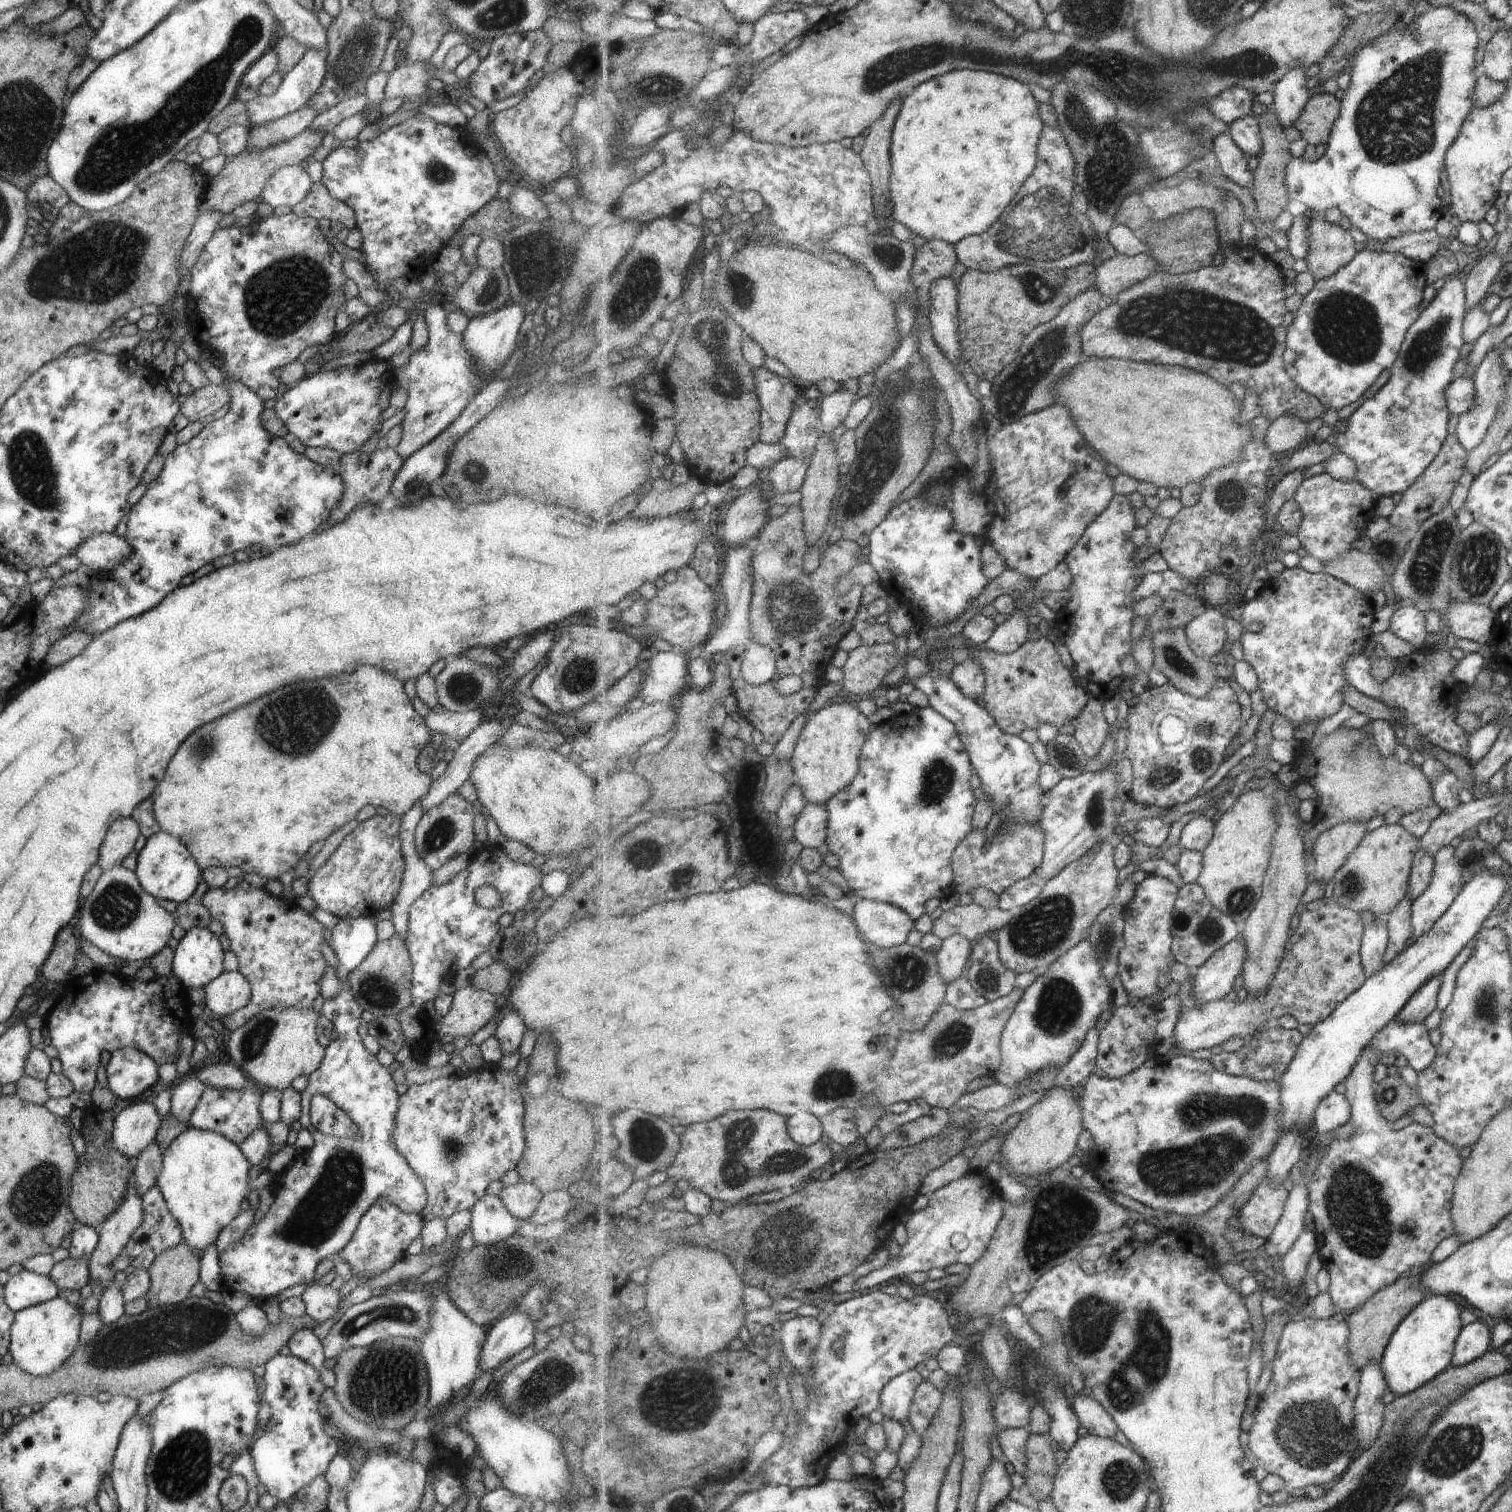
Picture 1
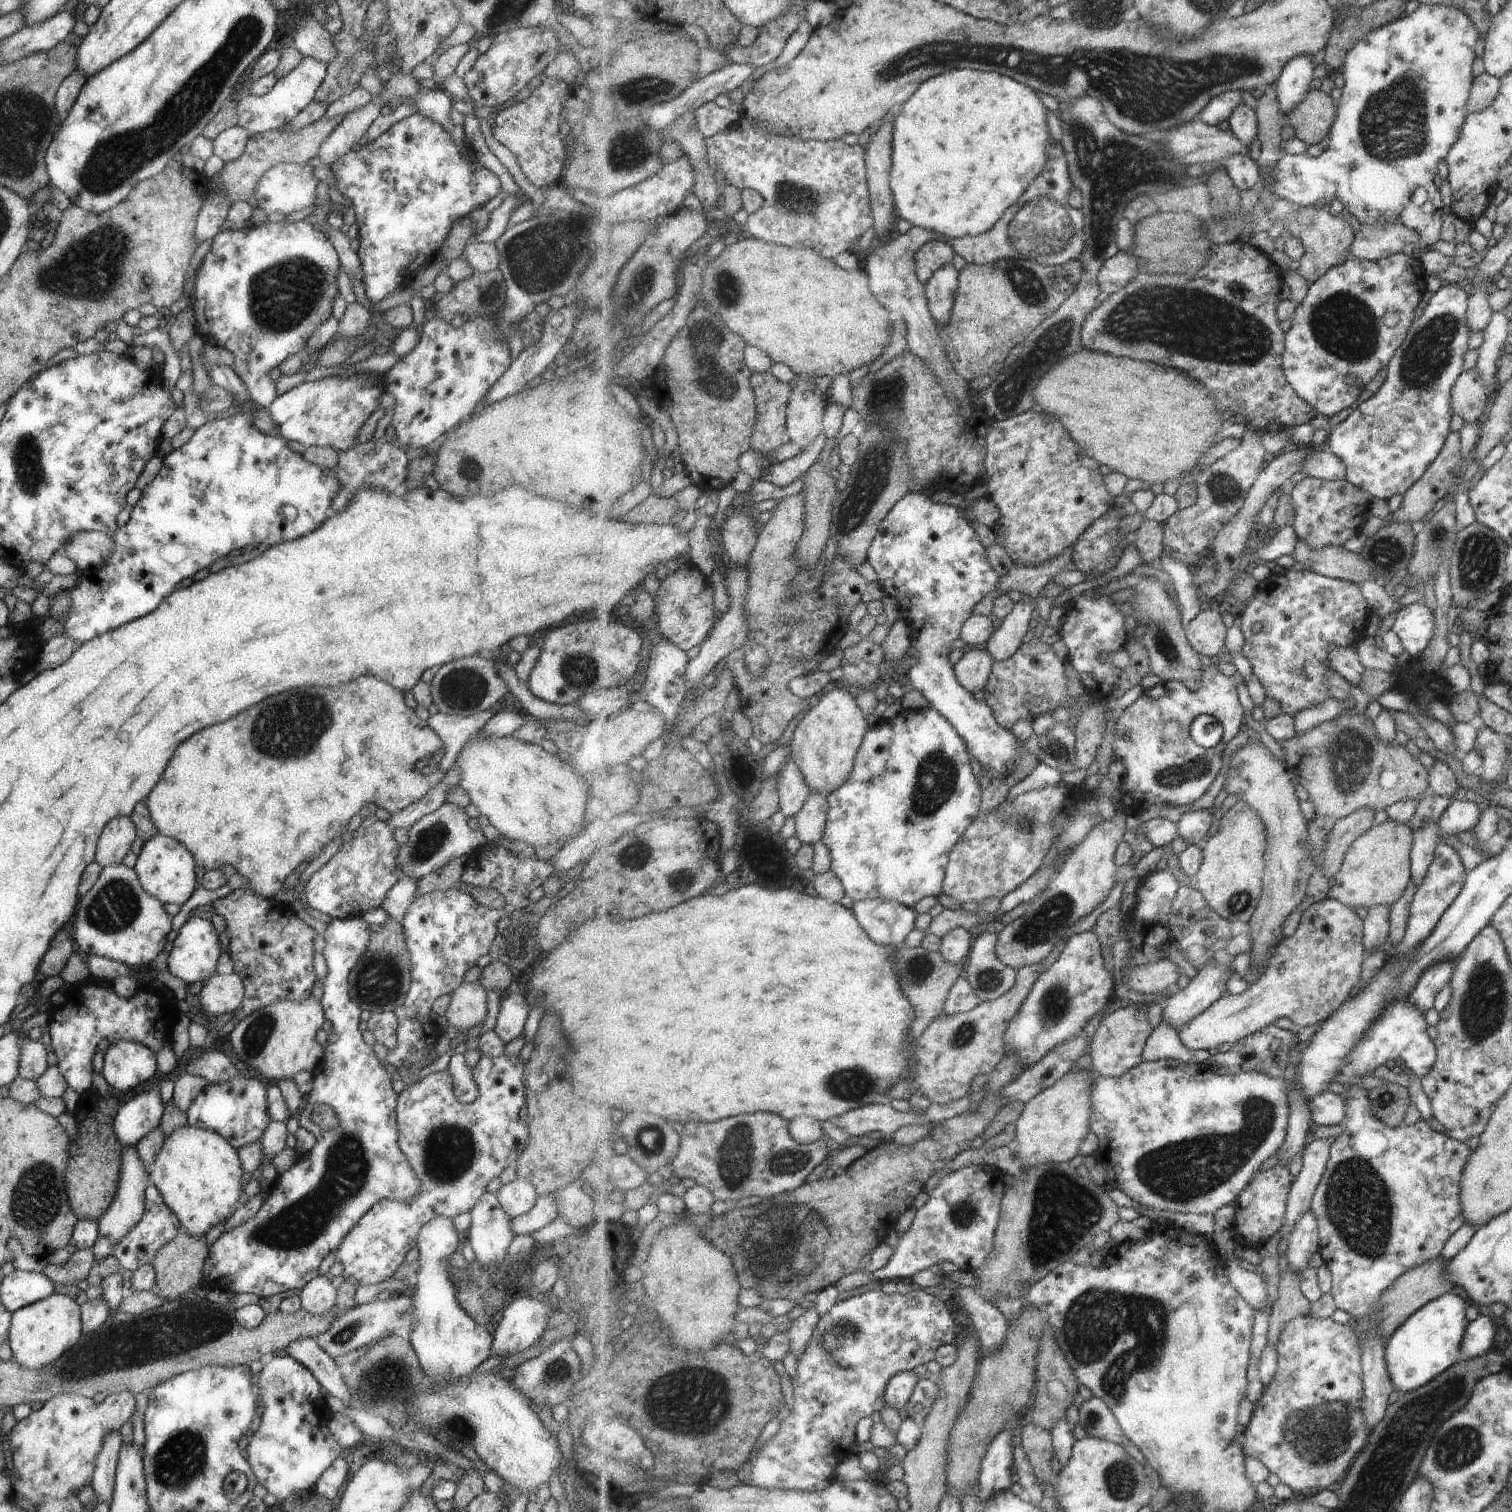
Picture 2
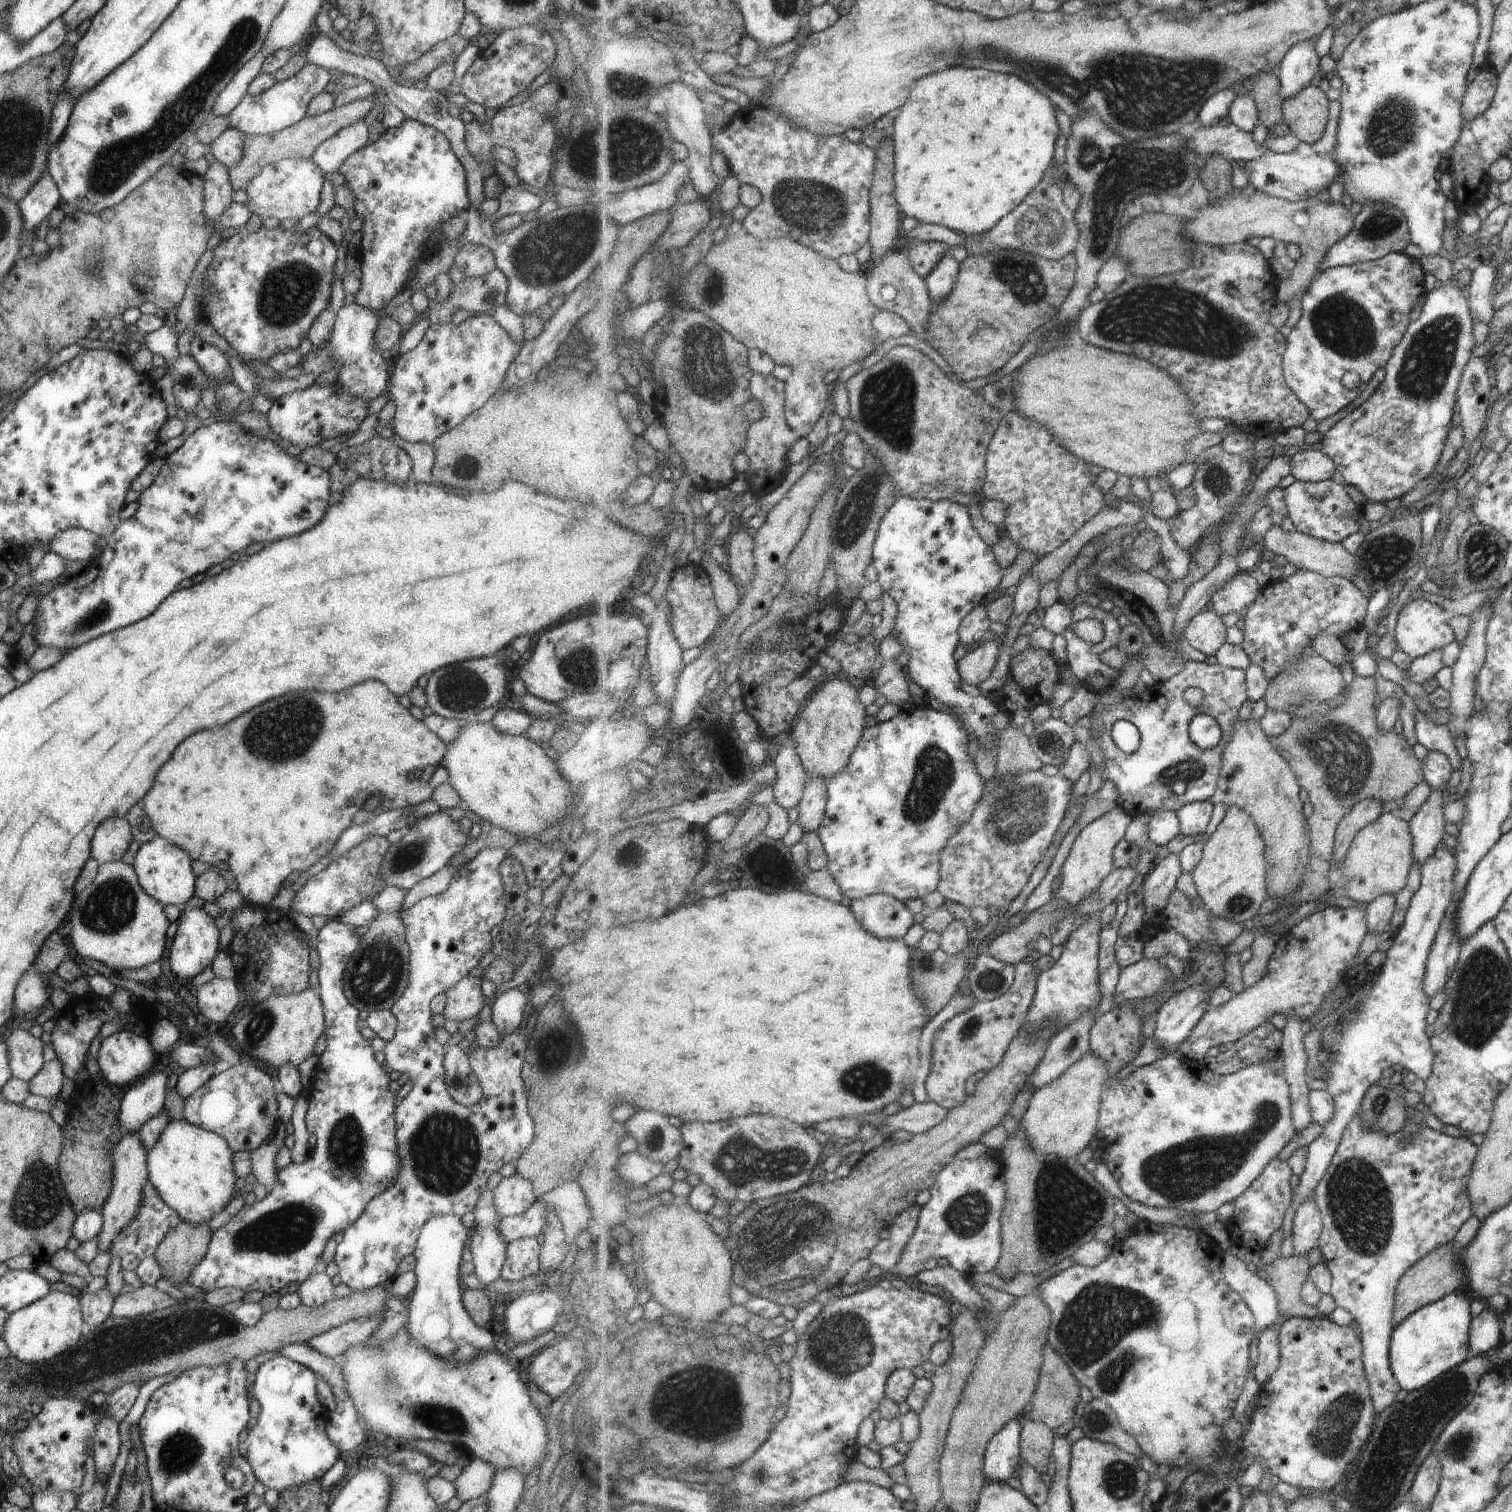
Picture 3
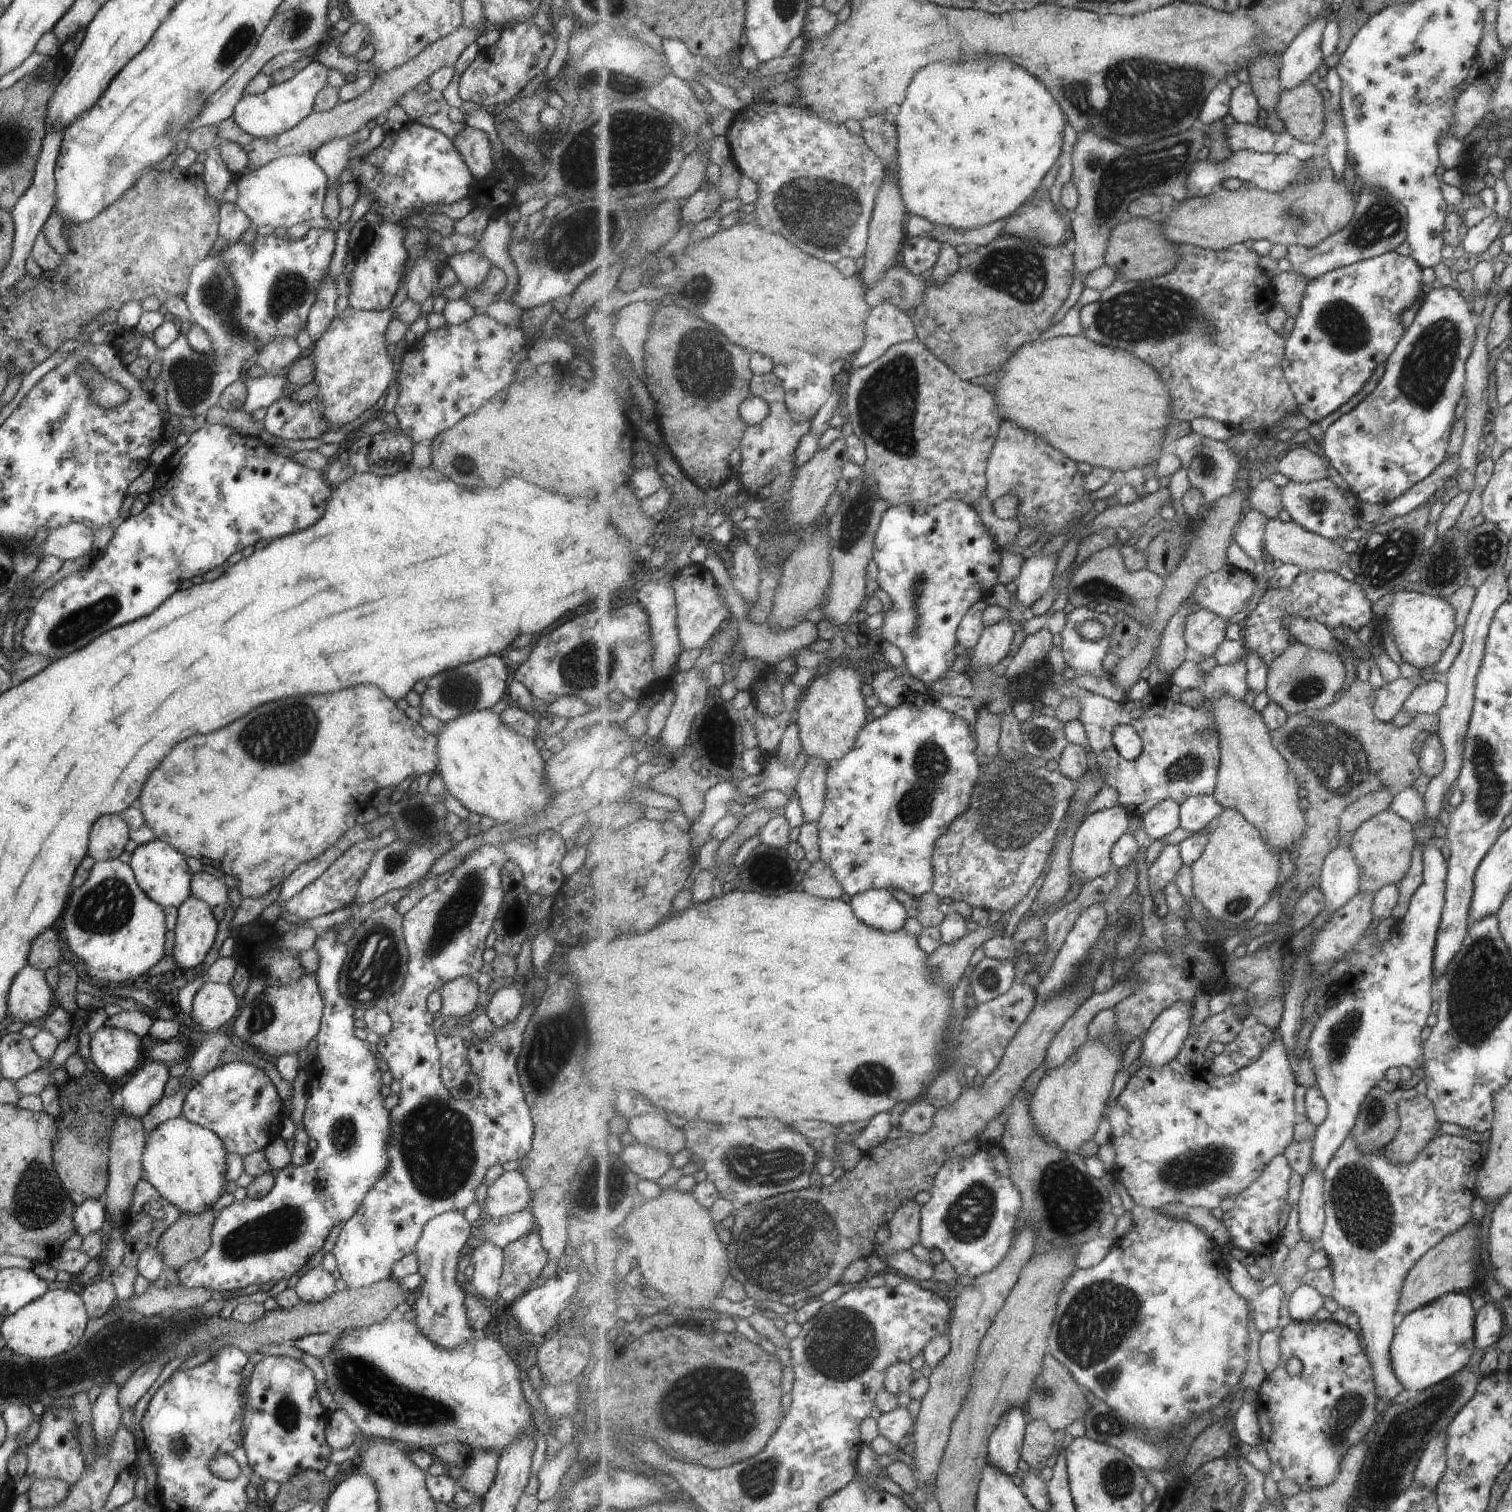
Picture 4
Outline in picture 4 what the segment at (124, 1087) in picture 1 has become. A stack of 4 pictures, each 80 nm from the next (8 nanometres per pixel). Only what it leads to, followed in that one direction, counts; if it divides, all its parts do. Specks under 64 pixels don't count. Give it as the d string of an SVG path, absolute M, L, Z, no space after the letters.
M103 1024L90 1036L89 1059L109 1080L119 1080L130 1074L143 1061L144 1040L131 1032Z

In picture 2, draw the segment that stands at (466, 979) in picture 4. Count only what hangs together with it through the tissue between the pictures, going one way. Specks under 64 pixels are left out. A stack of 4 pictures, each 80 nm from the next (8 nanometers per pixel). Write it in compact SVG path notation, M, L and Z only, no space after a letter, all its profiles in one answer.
M478 981L461 982L449 996L449 1005L444 1013L449 1025L465 1031L485 1019L486 991Z

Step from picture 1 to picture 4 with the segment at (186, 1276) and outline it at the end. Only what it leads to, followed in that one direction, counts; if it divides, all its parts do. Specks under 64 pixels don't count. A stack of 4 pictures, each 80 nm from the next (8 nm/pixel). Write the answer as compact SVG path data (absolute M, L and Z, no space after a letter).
M211 1207L199 1214L181 1212L179 1218L161 1232L156 1245L164 1267L177 1271L185 1262L199 1258L209 1246L214 1218Z

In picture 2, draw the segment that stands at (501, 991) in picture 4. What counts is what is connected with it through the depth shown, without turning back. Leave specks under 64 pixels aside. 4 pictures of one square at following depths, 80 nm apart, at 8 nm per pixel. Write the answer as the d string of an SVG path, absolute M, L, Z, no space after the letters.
M510 993L499 1002L494 1030L503 1040L504 1045L521 1034L527 1018L527 1010L525 994Z

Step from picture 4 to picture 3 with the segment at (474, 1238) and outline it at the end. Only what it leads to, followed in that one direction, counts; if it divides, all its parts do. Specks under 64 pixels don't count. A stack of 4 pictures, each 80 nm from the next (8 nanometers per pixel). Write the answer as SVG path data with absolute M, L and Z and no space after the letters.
M537 1198L520 1214L503 1216L497 1222L497 1232L505 1242L522 1237L539 1237L545 1220L545 1205Z

